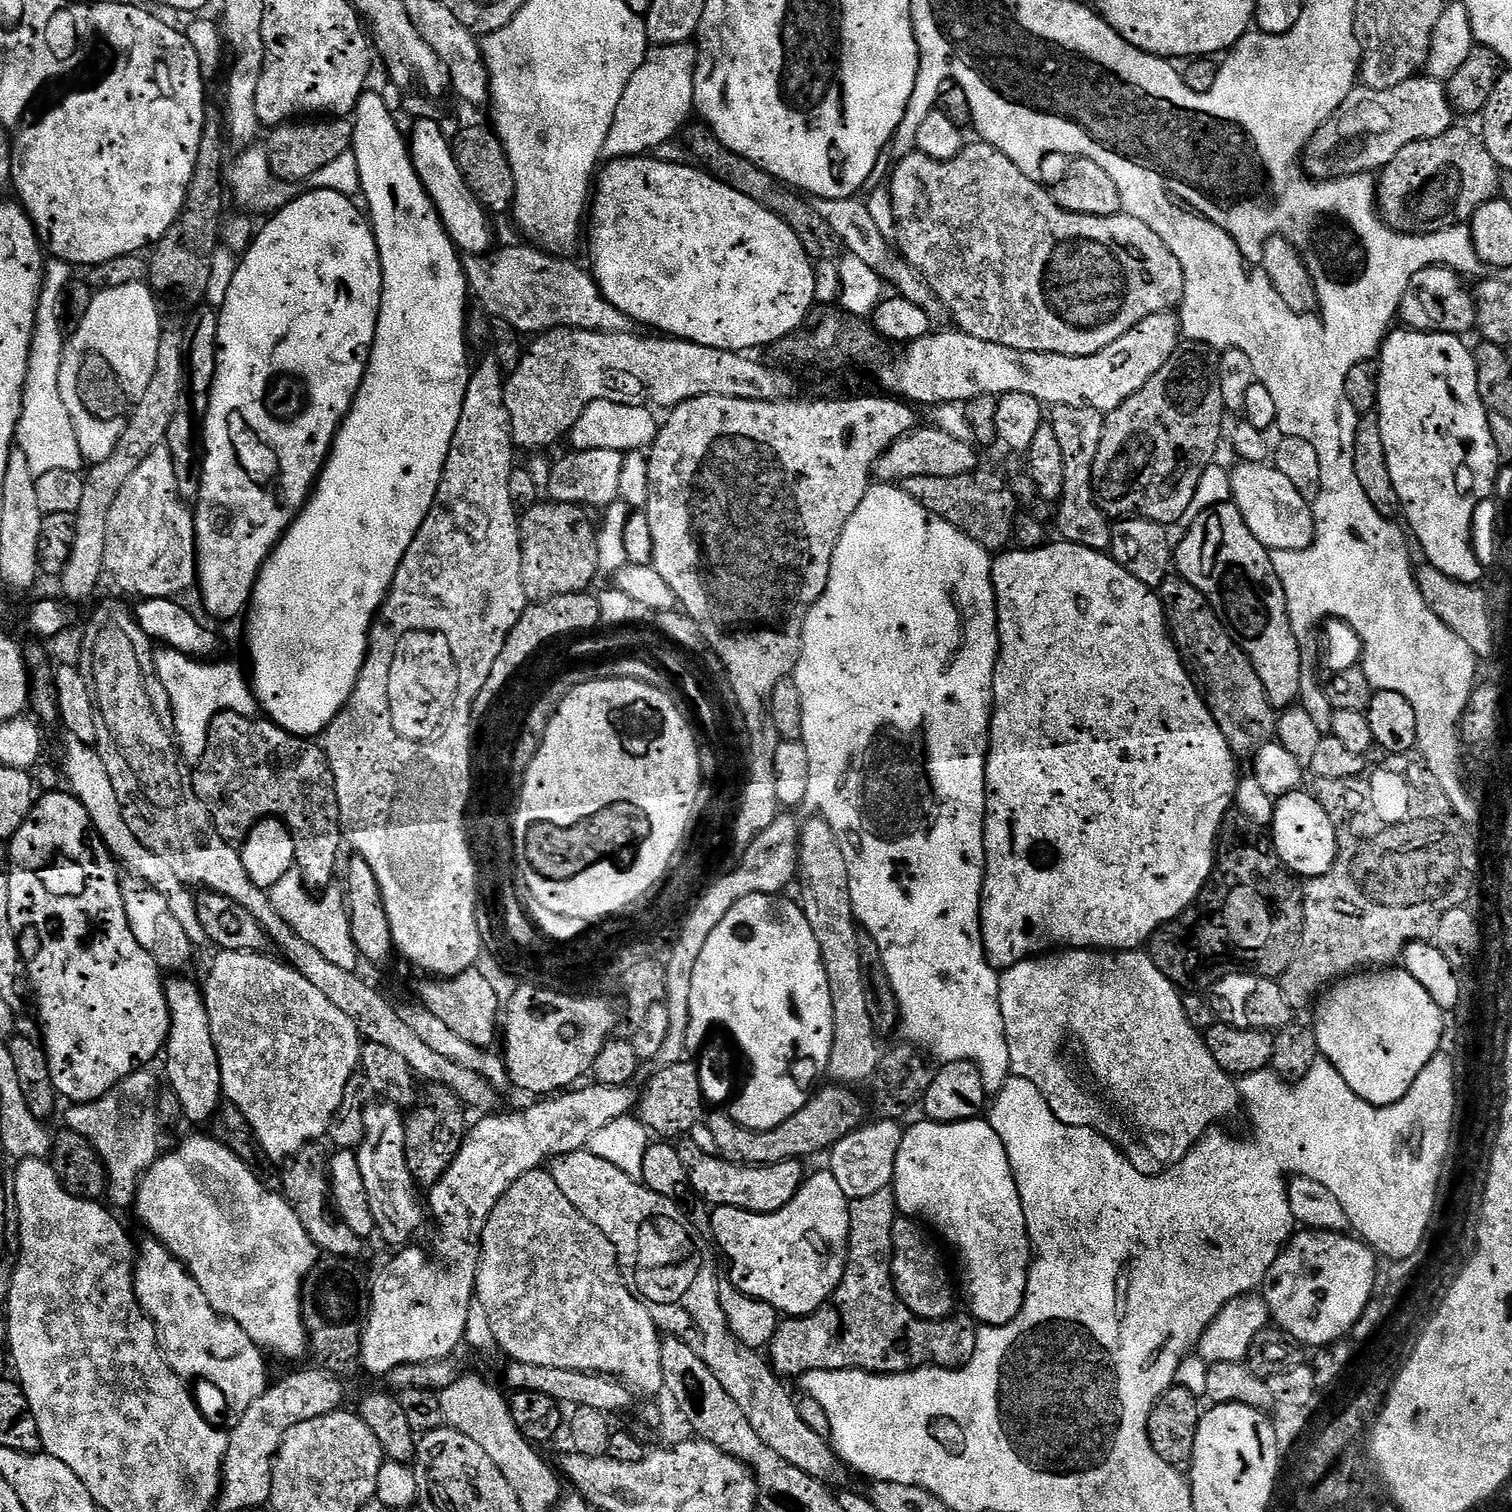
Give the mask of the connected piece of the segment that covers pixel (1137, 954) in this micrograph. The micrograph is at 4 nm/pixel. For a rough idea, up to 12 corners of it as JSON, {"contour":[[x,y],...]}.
{"contour":[[1144,950],[1000,976],[1013,1076],[1177,1164],[1237,1081]]}

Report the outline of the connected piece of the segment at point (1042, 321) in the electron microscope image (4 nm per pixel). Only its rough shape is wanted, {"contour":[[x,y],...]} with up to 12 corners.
{"contour":[[1002,150],[892,172],[959,331],[1093,356],[1184,299],[1166,242]]}

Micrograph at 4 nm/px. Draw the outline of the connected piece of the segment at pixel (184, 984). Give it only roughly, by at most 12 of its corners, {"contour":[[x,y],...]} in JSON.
{"contour":[[169,979],[167,1087],[189,1125],[222,1103],[201,985]]}

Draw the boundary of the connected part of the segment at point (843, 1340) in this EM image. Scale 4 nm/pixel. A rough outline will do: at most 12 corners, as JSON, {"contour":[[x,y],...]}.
{"contour":[[895,1191],[851,1201],[836,1293],[781,1323],[776,1375],[965,1368],[971,1315],[920,1320],[892,1284]]}

